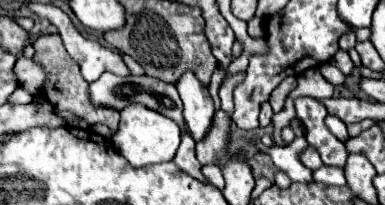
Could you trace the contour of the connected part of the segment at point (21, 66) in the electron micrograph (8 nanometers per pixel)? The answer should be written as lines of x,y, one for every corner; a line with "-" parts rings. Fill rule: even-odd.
20,56
16,62
16,76
20,80
20,86
28,88
28,92
34,92
34,96
38,94
38,90
42,90
46,82
44,68
36,64
32,58
24,58
24,56

